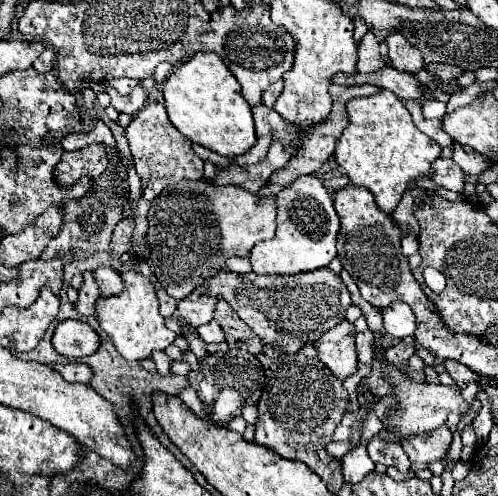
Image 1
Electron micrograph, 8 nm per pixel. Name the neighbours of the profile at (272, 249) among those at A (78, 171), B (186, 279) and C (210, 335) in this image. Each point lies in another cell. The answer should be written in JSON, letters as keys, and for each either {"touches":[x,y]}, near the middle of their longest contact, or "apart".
{"A":"apart","B":{"touches":[275,228]},"C":"apart"}

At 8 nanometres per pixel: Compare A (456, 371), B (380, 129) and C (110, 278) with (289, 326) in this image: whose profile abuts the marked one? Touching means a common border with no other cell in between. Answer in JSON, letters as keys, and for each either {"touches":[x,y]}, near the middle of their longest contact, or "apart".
{"A":"apart","B":"apart","C":"apart"}

